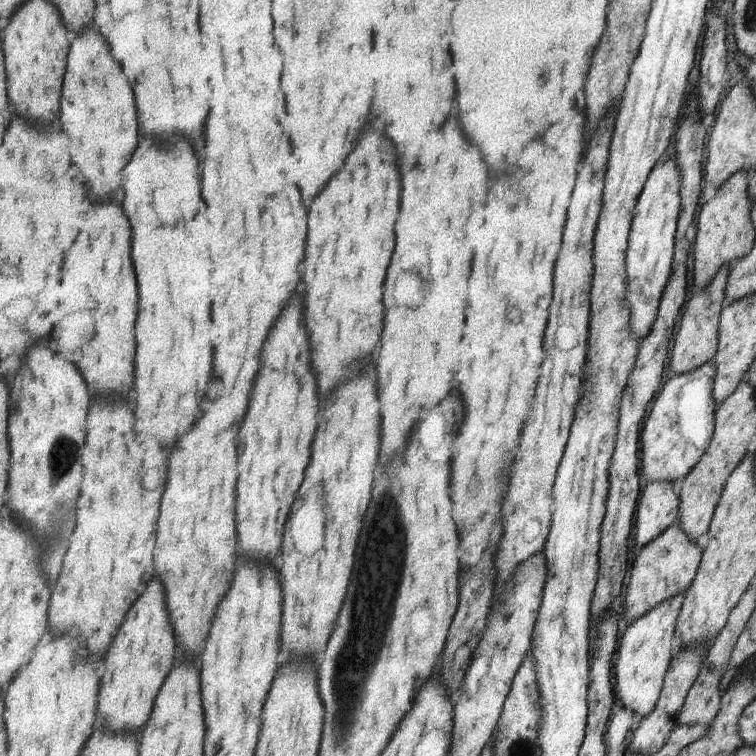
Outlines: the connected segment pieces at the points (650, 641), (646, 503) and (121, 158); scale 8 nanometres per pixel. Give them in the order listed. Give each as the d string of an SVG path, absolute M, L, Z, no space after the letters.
M677 594L653 606L647 614L627 625L619 641L617 660L612 672L613 698L615 702L619 702L619 706L631 710L636 720L651 714L656 706L664 674L670 665L673 630L683 596L684 594Z
M646 482L641 490L641 496L636 503L635 509L635 546L643 548L645 544L655 540L663 530L675 524L678 516L678 496L671 491L670 482Z
M85 28L71 45L71 56L68 58L67 82L63 88L63 110L61 110L61 124L67 128L67 134L73 136L77 150L73 152L73 162L81 168L91 184L93 192L99 200L107 200L115 194L117 188L123 184L123 170L129 164L135 148L139 144L139 114L137 114L137 100L135 92L121 68L121 64L111 56L111 46L101 34L95 34L93 28Z

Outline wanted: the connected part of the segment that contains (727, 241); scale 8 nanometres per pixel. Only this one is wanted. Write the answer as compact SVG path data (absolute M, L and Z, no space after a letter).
M745 170L732 174L719 188L711 200L701 206L697 214L696 232L691 241L693 255L693 286L695 290L704 289L721 266L730 266L734 261L747 256L751 250L755 233L750 219L751 202L747 194L747 176Z

